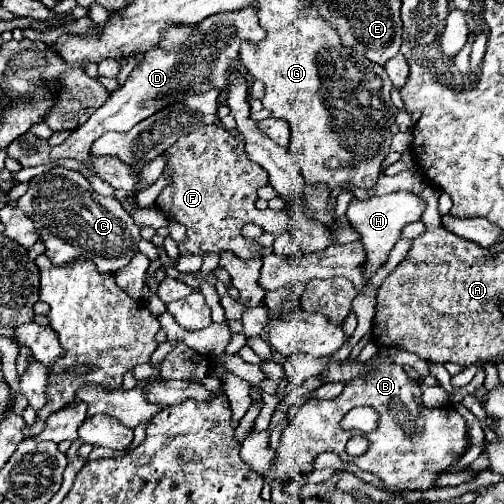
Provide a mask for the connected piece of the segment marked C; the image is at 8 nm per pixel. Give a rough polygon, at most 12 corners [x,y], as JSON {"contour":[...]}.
{"contour":[[76,170],[30,178],[16,206],[56,266],[116,272],[142,236]]}

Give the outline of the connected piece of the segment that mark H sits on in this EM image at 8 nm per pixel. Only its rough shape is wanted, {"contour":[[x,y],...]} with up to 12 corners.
{"contour":[[412,192],[352,200],[346,218],[370,280],[424,202]]}

